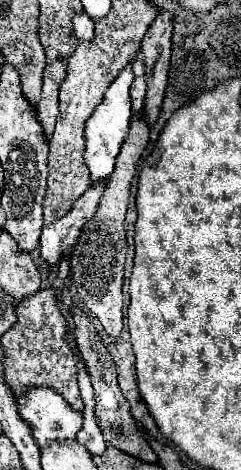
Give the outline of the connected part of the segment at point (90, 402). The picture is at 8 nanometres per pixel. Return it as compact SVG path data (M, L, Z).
M84 362L78 364L80 368L80 392L82 392L82 400L84 400L84 426L82 430L78 432L78 442L82 442L92 454L104 454L104 448L106 448L106 442L102 438L102 432L96 424L96 418L94 418L94 394L92 394L92 386L90 386L90 378L86 374L86 368L84 368Z

